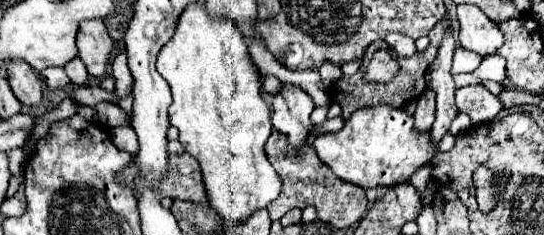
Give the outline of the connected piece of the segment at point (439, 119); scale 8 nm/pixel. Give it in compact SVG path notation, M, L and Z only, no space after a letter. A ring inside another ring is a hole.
M450 28L444 34L444 42L442 42L438 56L436 56L434 64L430 66L430 74L428 74L430 76L428 86L436 92L436 122L430 130L434 142L438 142L450 130L450 124L458 114L455 104L456 88L452 74L450 74L452 54L454 54L454 34Z

